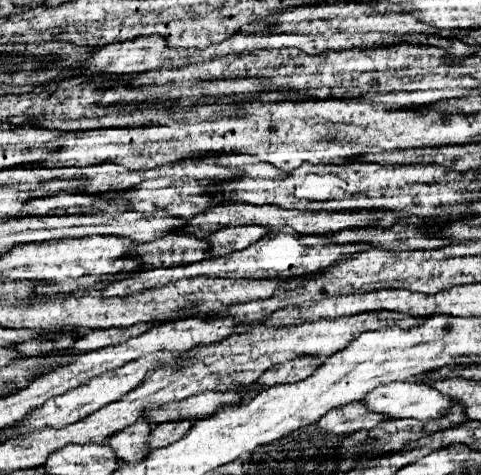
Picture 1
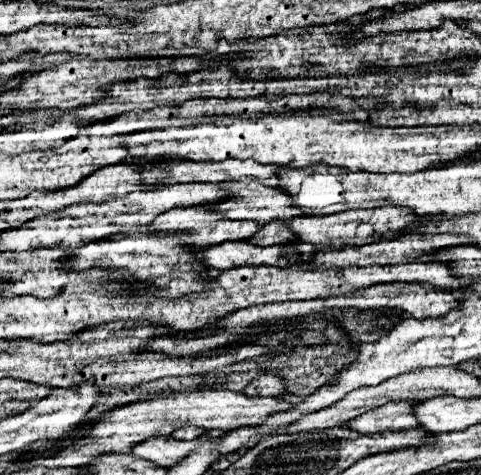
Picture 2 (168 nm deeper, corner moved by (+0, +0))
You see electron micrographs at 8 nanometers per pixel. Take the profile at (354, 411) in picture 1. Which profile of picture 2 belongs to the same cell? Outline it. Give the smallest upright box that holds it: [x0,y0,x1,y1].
[347,402,419,434]

